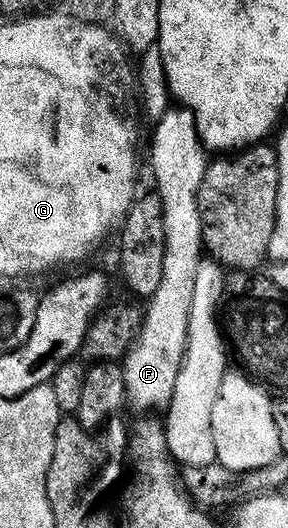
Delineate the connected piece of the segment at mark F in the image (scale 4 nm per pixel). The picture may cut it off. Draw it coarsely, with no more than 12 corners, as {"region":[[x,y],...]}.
{"region":[[171,105],[149,165],[165,269],[121,360],[126,402],[166,408],[204,252],[209,162],[194,115]]}

